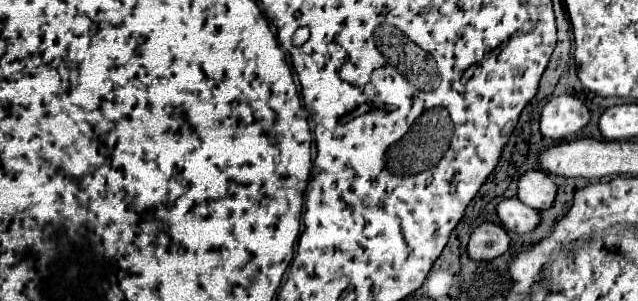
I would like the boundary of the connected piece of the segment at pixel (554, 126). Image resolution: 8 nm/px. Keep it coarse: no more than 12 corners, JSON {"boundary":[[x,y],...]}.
{"boundary":[[574,95],[550,99],[540,131],[564,139],[582,131],[590,109]]}

